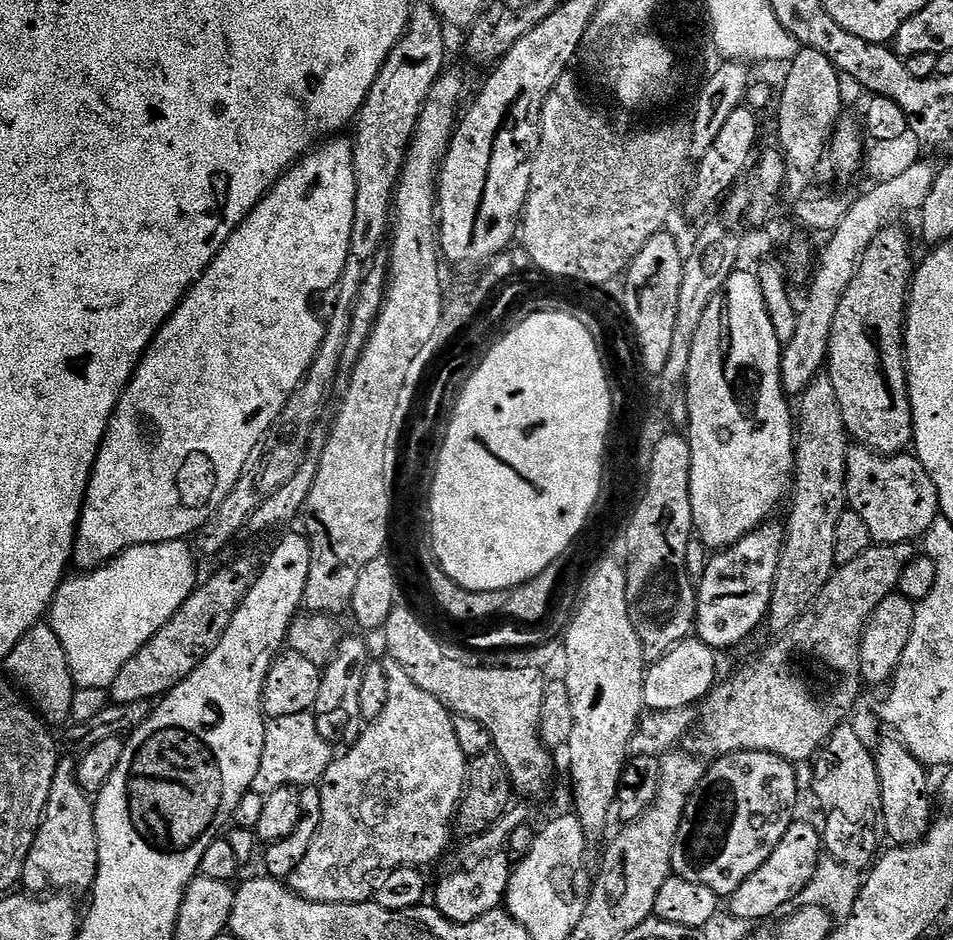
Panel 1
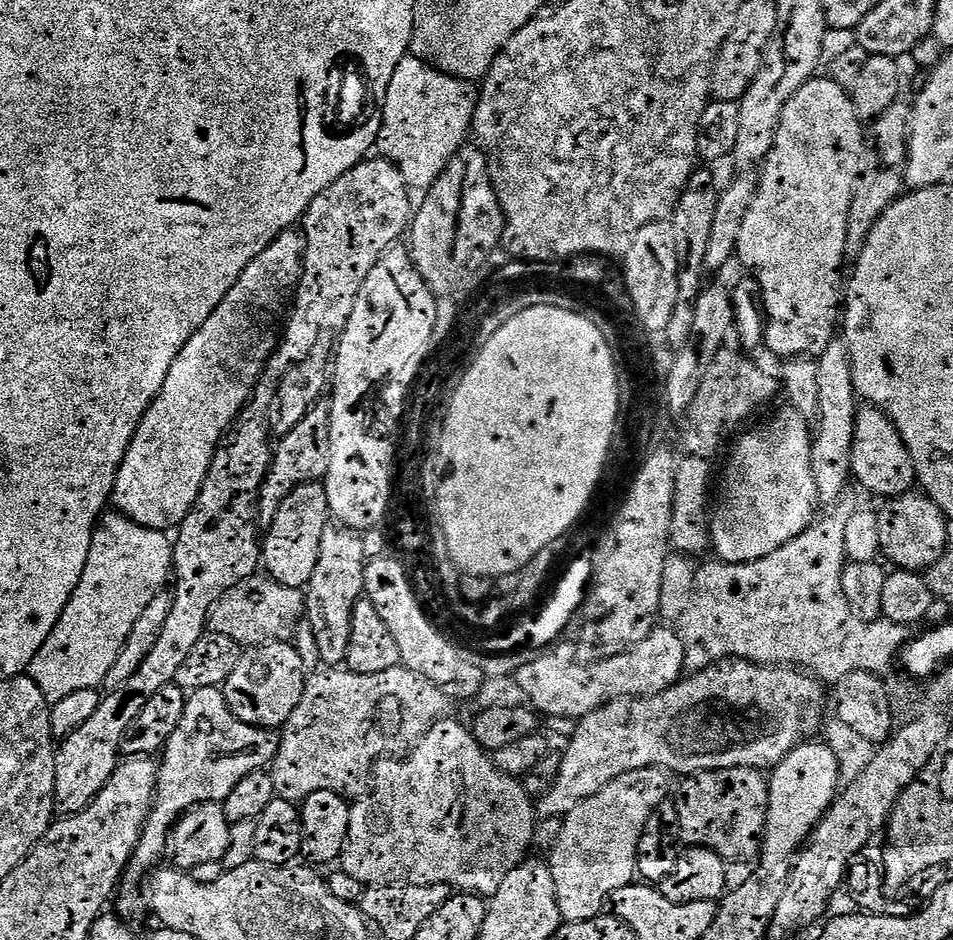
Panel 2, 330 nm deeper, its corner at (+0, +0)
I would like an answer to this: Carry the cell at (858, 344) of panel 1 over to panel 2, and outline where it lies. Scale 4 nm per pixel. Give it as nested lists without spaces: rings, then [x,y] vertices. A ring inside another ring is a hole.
[[[864,406],[856,413],[856,425],[854,426],[854,442],[852,443],[852,470],[851,475],[868,492],[873,492],[876,496],[891,498],[894,496],[905,496],[907,492],[913,491],[917,487],[916,467],[910,458],[910,450],[902,442],[898,430],[885,412],[879,408]]]

